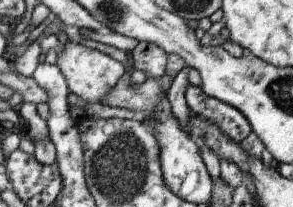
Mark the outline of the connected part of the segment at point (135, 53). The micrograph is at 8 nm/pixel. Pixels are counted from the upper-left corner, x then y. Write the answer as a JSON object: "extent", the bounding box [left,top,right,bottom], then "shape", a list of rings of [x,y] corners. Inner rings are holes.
{"extent":[130,41,167,80],"shape":[[[140,41],[130,50],[134,68],[146,74],[146,80],[158,79],[165,74],[167,52],[154,43]]]}

